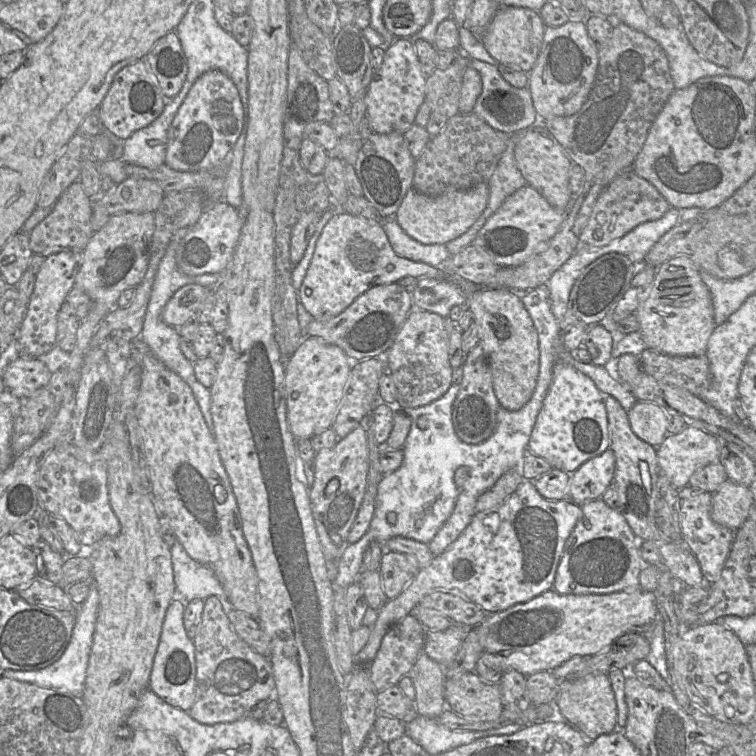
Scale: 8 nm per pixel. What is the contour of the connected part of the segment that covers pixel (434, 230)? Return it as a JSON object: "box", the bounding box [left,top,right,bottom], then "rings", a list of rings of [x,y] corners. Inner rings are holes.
{"box":[394,182,489,244],"rings":[[[483,182],[464,190],[451,190],[429,196],[411,188],[406,193],[394,218],[400,227],[416,241],[430,244],[447,244],[464,234],[480,217],[489,200],[489,184]]]}

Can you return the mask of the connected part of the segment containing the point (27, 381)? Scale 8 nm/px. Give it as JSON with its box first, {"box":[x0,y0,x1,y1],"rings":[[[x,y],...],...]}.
{"box":[1,356,51,399],"rings":[[[17,356],[10,360],[1,377],[6,389],[14,396],[27,399],[48,384],[51,372],[37,358]]]}

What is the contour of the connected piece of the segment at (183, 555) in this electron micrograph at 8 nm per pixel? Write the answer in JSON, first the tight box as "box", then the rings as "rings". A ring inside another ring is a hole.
{"box":[171,540,227,607],"rings":[[[178,540],[171,547],[171,556],[176,590],[185,602],[216,596],[227,607],[224,589],[214,572],[191,558]]]}

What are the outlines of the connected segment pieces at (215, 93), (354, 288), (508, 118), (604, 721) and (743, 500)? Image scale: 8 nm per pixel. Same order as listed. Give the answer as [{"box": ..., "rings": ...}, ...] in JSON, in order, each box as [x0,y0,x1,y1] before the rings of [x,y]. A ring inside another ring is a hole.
[{"box":[165,70,243,171],"rings":[[[219,70],[202,74],[192,85],[168,132],[165,163],[178,171],[201,171],[224,164],[243,127],[243,106],[233,81]]]},{"box":[298,212,448,320],"rings":[[[337,212],[325,225],[316,243],[298,298],[313,319],[327,320],[340,314],[370,288],[397,283],[407,276],[448,278],[438,267],[397,255],[381,221]]]},{"box":[468,59,539,135],"rings":[[[471,59],[468,66],[477,70],[482,79],[482,91],[473,108],[474,114],[482,118],[495,130],[509,135],[521,133],[538,123],[539,117],[528,87],[516,88],[510,85],[502,77],[496,65]]]},{"box":[555,674,617,741],"rings":[[[591,674],[576,680],[560,680],[555,701],[558,705],[556,716],[562,717],[577,728],[588,741],[612,733],[617,728],[617,704],[608,674]]]},{"box":[710,479,754,533],"rings":[[[727,479],[712,494],[710,517],[716,524],[736,533],[754,504],[748,487]]]}]

